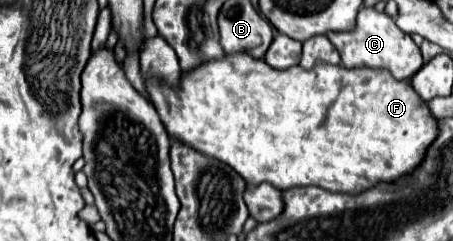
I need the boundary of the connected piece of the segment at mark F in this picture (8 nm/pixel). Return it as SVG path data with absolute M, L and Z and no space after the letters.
M227 55L225 59L215 59L211 63L203 63L201 67L197 67L191 73L185 73L181 79L181 89L169 89L165 85L155 85L155 83L145 83L151 95L151 101L155 103L155 109L167 129L167 133L175 139L181 139L183 143L189 143L193 149L221 159L223 163L227 163L229 167L233 167L249 185L261 185L261 183L269 183L277 189L293 189L293 187L323 187L327 191L339 191L339 193L349 193L349 195L357 195L367 191L369 187L375 187L377 183L393 183L403 175L409 175L409 171L415 171L419 167L419 163L423 163L421 159L425 157L429 145L437 139L437 119L431 117L429 107L425 105L425 101L421 101L413 87L407 81L397 81L393 79L393 75L389 75L389 71L379 71L379 69L345 69L341 65L315 65L311 71L297 67L291 69L273 69L269 67L263 59L253 59L251 55Z

